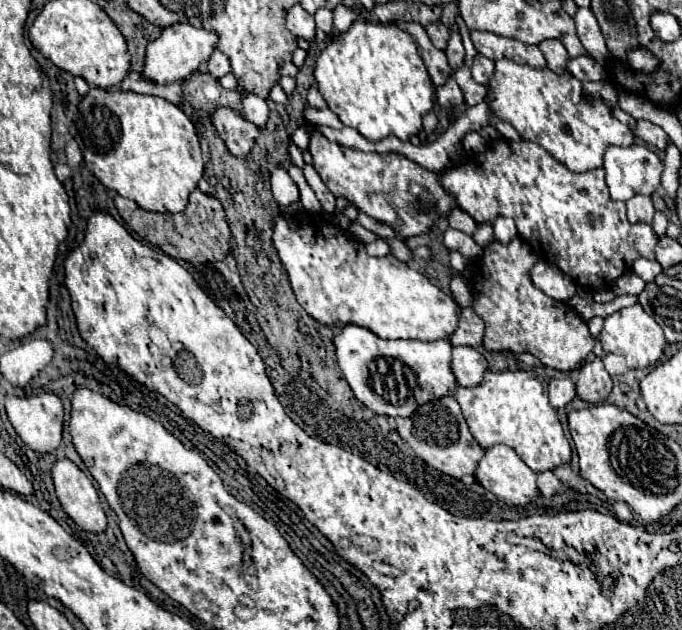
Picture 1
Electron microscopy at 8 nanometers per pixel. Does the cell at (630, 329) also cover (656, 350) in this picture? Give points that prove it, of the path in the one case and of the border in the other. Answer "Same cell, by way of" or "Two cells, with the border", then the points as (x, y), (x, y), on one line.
Same cell, by way of (641, 339)

